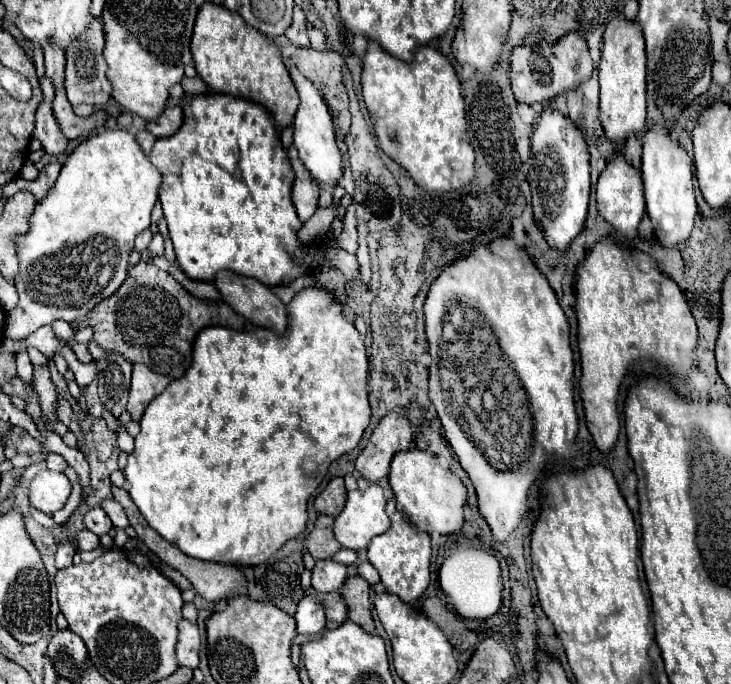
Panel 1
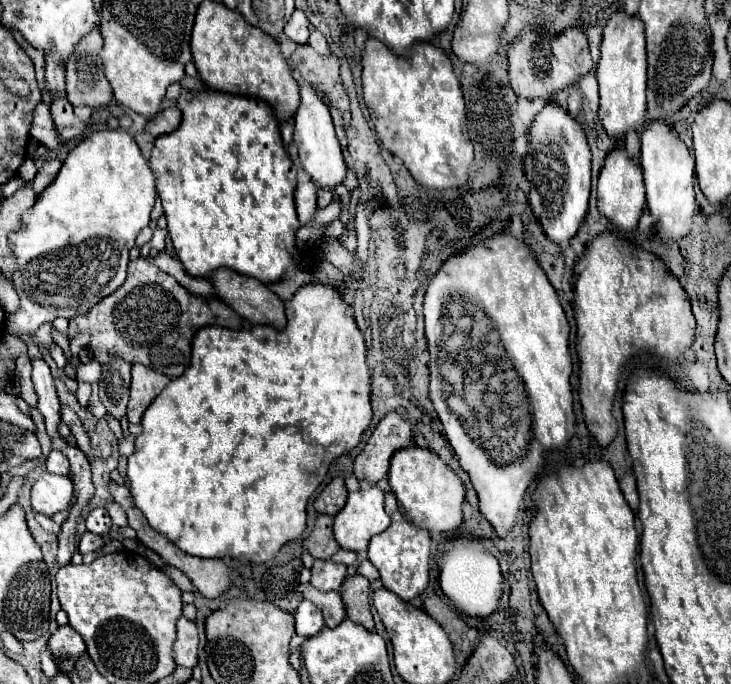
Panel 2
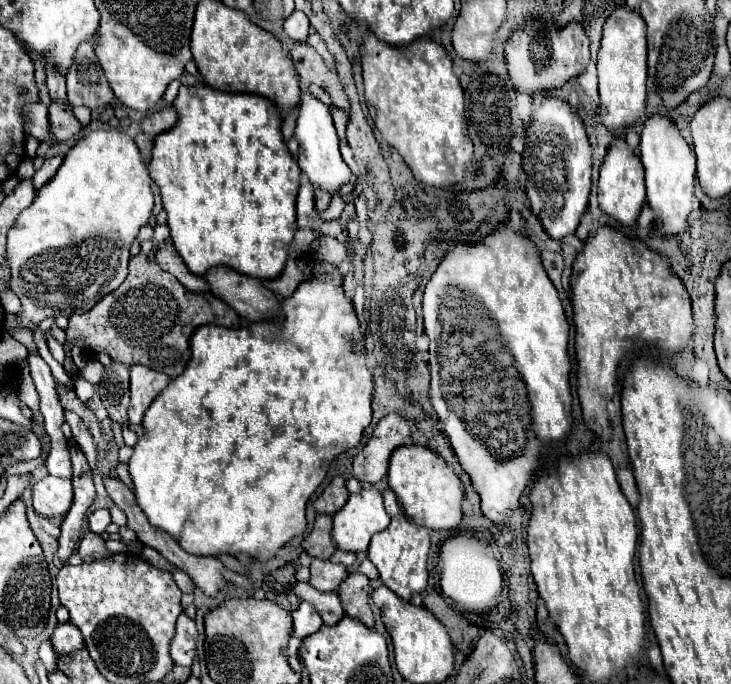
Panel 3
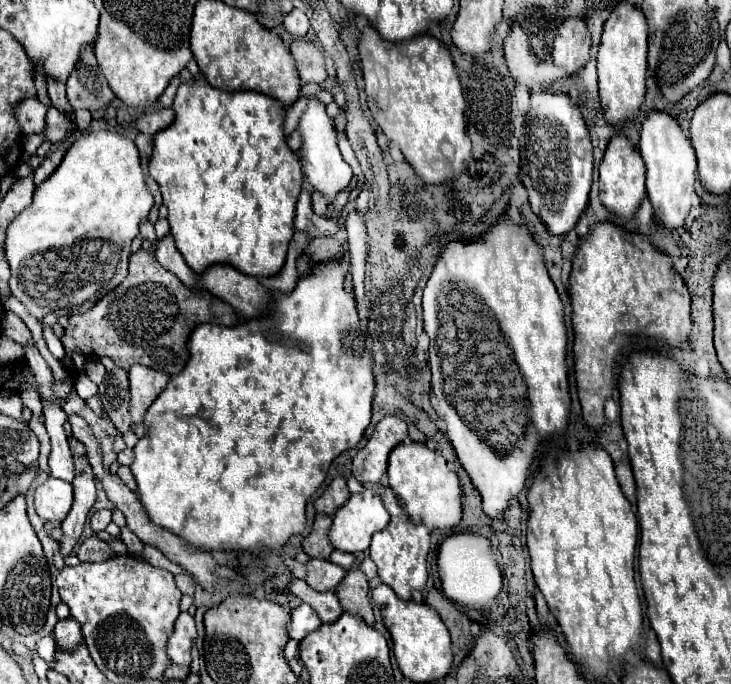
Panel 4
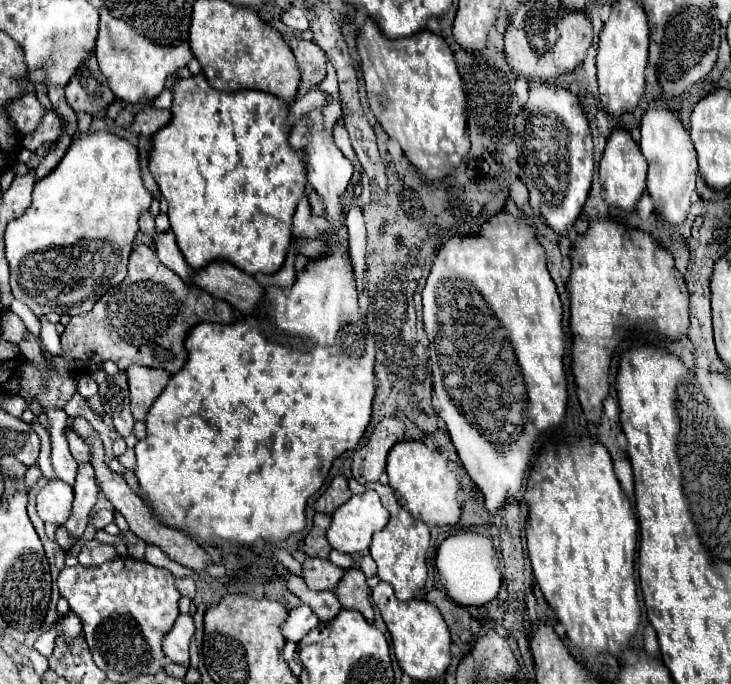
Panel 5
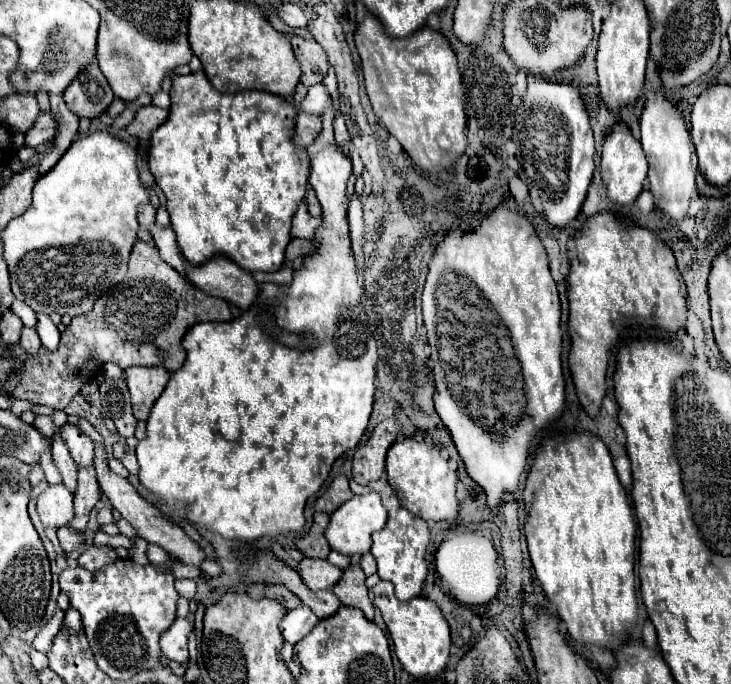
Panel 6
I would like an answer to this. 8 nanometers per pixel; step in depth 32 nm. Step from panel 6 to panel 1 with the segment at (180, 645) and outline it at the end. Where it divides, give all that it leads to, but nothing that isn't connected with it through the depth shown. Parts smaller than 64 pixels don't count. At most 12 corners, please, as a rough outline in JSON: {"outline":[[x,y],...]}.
{"outline":[[182,620],[176,658],[180,666],[198,668],[198,626]]}

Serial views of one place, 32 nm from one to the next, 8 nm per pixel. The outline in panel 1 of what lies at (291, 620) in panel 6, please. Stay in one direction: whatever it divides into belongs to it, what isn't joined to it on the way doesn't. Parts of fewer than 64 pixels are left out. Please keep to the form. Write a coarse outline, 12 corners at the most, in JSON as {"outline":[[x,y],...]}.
{"outline":[[314,596],[298,602],[298,634],[326,626],[324,604]]}

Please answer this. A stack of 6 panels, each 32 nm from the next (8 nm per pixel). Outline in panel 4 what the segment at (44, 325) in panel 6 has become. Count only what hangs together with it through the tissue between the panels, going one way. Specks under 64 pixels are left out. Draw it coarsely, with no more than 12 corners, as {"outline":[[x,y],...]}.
{"outline":[[44,328],[44,340],[54,358],[64,358],[64,346],[52,328]]}

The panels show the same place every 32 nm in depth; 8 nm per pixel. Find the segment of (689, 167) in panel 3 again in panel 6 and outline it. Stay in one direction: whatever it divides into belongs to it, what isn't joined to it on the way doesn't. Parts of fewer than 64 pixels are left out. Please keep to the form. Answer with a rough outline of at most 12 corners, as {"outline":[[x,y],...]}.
{"outline":[[660,92],[640,116],[648,188],[670,220],[696,190],[696,150]]}

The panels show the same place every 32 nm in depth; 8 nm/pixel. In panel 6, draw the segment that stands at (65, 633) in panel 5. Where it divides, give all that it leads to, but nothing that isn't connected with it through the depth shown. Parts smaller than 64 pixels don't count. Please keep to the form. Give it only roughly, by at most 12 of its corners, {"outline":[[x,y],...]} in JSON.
{"outline":[[68,608],[62,628],[80,632],[82,622],[74,608]]}

